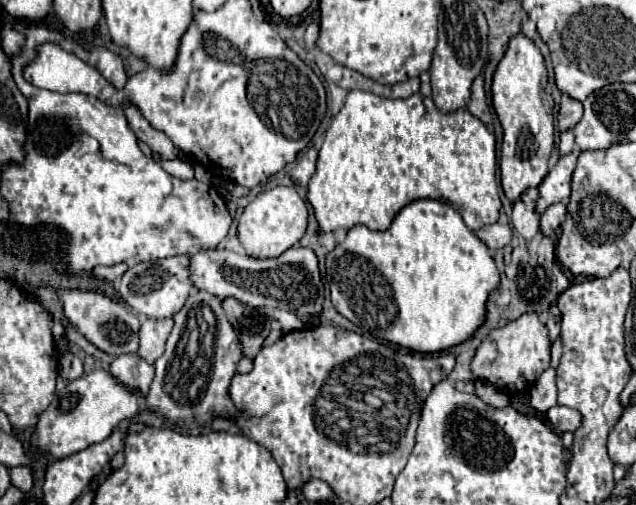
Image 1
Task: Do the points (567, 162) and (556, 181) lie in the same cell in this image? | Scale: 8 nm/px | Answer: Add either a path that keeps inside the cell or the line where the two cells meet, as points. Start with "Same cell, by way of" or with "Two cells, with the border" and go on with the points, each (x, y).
Same cell, by way of (560, 167)

